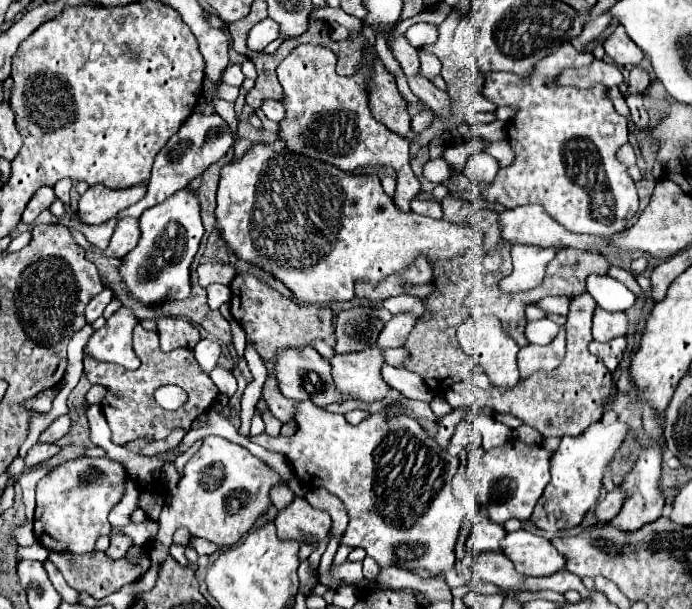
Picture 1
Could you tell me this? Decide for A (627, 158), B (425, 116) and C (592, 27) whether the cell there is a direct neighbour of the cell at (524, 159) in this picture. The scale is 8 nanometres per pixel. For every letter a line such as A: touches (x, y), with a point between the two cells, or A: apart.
A: touches (617, 157)
B: apart
C: touches (575, 47)

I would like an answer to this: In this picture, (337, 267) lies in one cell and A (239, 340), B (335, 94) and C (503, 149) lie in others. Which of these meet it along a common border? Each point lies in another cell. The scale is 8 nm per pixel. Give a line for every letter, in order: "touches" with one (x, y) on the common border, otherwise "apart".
A: apart
B: touches (314, 159)
C: apart

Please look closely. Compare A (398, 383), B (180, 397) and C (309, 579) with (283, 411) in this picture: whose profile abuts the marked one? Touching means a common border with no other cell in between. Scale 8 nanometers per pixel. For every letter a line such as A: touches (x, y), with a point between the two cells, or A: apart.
A: apart
B: apart
C: apart

